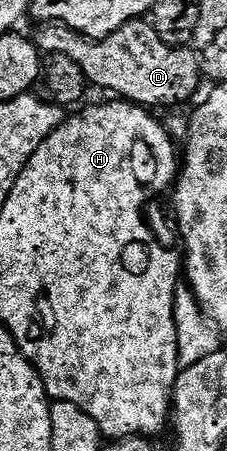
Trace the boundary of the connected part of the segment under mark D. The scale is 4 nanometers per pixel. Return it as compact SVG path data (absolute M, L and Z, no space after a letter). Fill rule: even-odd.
M140 17L138 19L130 19L125 25L121 25L121 29L117 29L113 34L107 35L103 39L88 39L87 36L77 33L73 29L69 29L64 23L45 23L36 26L35 35L33 34L33 42L39 48L43 55L52 55L53 53L61 53L61 57L69 57L77 65L81 65L81 73L87 78L88 84L92 88L100 87L103 91L112 91L112 96L118 97L120 100L129 103L138 103L140 107L148 109L156 109L155 107L163 107L166 103L183 103L195 90L199 87L199 79L201 80L201 64L198 54L190 46L184 45L181 47L174 47L165 41L161 41L161 37L157 33L157 29L146 18Z

